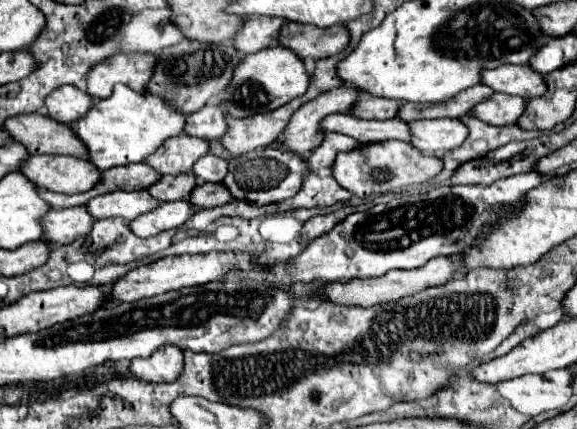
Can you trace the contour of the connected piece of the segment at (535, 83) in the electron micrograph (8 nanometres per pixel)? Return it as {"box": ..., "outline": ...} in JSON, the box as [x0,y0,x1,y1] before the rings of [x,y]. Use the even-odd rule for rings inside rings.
{"box":[481,66,547,100],"outline":[[[501,66],[495,70],[485,70],[481,82],[489,84],[495,92],[505,92],[521,96],[525,100],[533,96],[543,96],[547,92],[545,76],[535,72],[531,66]]]}

